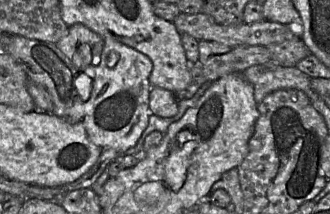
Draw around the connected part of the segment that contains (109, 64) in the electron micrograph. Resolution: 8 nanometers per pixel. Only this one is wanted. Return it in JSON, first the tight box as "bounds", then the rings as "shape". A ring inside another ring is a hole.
{"bounds":[68,38,152,153],"shape":[[[113,38],[103,39],[104,47],[101,61],[98,65],[92,62],[86,67],[77,69],[90,76],[92,88],[89,98],[83,101],[77,94],[72,107],[69,109],[68,122],[82,124],[90,141],[102,149],[115,149],[119,153],[125,153],[134,147],[143,131],[148,125],[149,116],[152,114],[149,108],[149,94],[151,85],[149,76],[152,71],[152,61],[143,53],[120,43]]]}

